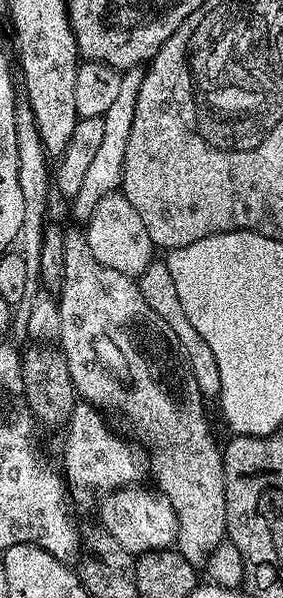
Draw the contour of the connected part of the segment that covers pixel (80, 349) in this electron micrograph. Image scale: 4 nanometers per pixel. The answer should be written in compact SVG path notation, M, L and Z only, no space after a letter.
M68 226L63 232L63 244L65 245L65 277L61 281L61 289L57 293L59 316L61 317L61 329L57 343L63 348L63 356L69 365L69 377L73 381L78 398L90 403L93 407L107 409L107 406L115 399L115 383L125 394L132 397L125 407L123 419L127 422L128 429L132 431L130 434L149 452L149 475L152 480L155 478L156 485L154 484L154 486L169 501L169 505L173 505L173 509L177 513L177 525L179 526L177 549L185 557L187 563L192 563L197 569L202 568L209 556L217 549L217 545L224 542L227 534L227 486L223 472L223 452L220 445L215 444L215 439L211 436L211 427L207 424L207 407L203 404L206 403L205 397L197 389L197 381L189 369L187 358L183 356L183 346L177 341L173 329L169 329L165 317L161 317L161 313L149 309L145 297L141 297L138 282L132 276L117 273L117 269L109 269L107 266L101 265L101 261L97 261L97 257L93 257L93 252L90 251L87 244L87 236L80 228L78 231L77 228Z

